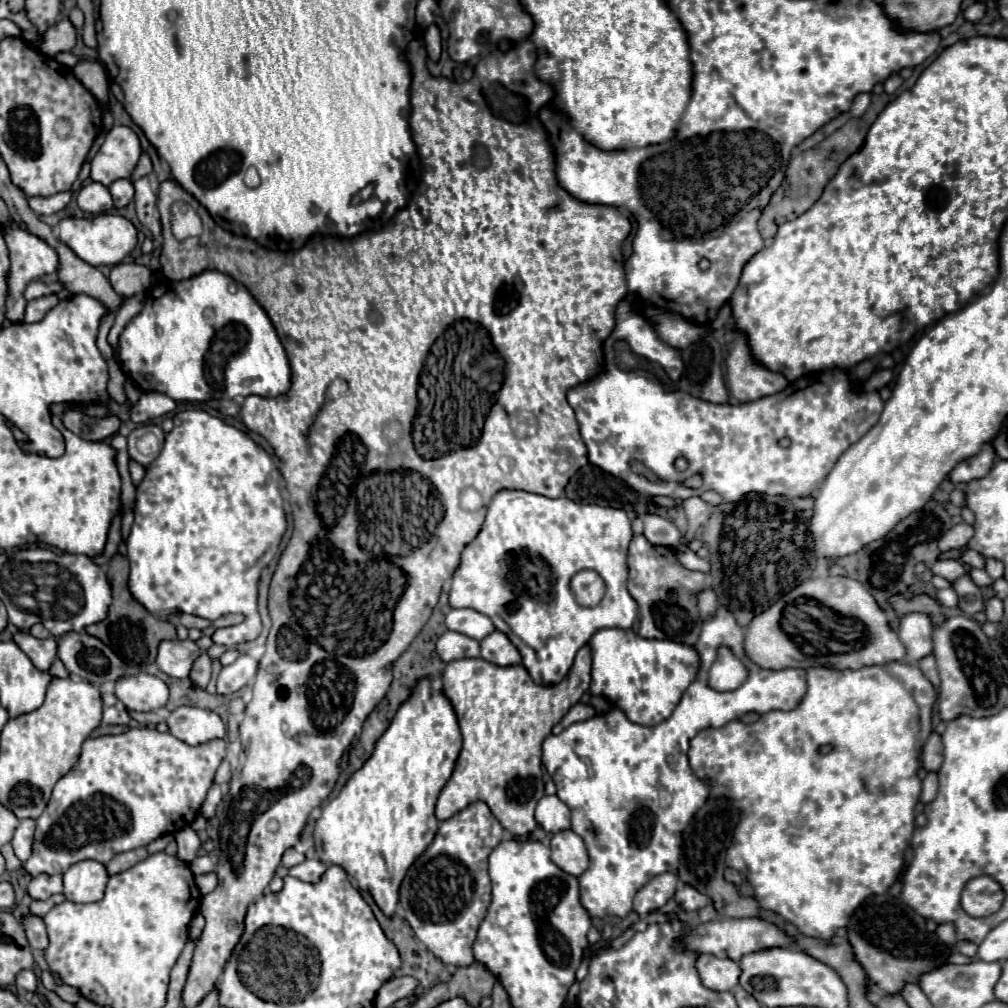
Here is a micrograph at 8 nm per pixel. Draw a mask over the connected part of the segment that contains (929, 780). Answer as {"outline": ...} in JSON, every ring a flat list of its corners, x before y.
{"outline":[[930,772,924,782,922,782,922,796,920,800,926,804,926,802,932,802,932,798,936,798,936,790,938,790,938,778,934,772]]}

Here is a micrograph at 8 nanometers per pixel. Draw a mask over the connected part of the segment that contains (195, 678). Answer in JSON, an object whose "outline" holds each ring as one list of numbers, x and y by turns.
{"outline":[[206,652,196,660,196,664,194,664,192,672,190,672,190,680,194,682,194,686,200,686,202,690,208,686,208,680,210,680,210,658,208,658]]}

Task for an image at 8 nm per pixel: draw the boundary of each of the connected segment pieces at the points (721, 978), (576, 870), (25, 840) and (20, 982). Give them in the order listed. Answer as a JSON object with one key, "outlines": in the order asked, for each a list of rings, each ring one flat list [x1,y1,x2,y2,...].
{"outlines":[[[700,954,698,972,706,988,726,992,740,984,740,964,730,958,716,958,714,954]],[[572,830,554,834,550,848,552,848,552,862,556,866,560,866,564,872,578,878,588,868,590,860,588,860,586,846,584,846,582,838,578,834,574,834]],[[26,818,26,820,20,820,16,832,14,832,14,838,12,838,12,848,14,848,14,854,26,862,28,856,32,854,32,840,34,840,34,826,36,822]],[[22,970,16,976,16,990,20,996,24,996,26,992,34,992,36,990,36,976,32,970]]]}

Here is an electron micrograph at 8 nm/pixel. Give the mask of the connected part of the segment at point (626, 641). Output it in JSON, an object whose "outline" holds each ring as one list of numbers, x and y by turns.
{"outline":[[622,628,598,630,588,646,592,650,592,694,608,698,624,710,632,722,644,726,656,726,672,714,700,664,692,646,672,640,648,640,634,630]]}

